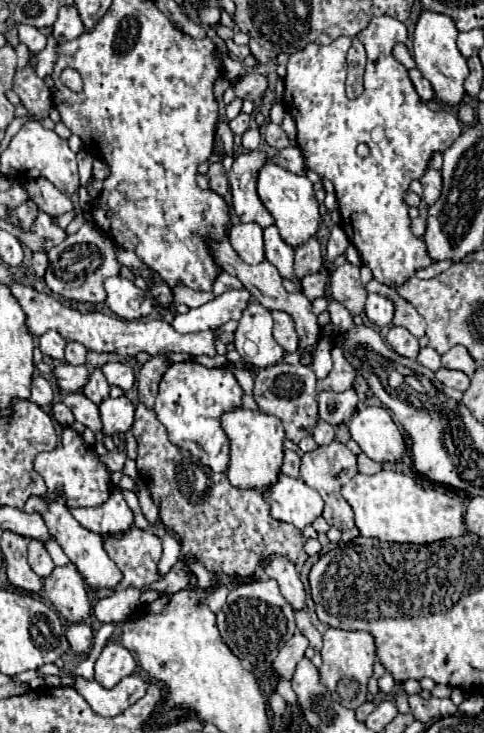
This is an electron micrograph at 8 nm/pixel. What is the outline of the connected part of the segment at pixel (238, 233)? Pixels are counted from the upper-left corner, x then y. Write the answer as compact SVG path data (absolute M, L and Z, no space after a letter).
M235 224L229 230L229 242L233 250L247 262L259 264L265 260L263 228L257 224Z

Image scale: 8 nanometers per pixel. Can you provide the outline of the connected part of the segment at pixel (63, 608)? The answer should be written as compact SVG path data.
M73 564L57 566L45 578L45 592L67 622L75 624L91 616L91 604L85 586L81 586L81 574Z

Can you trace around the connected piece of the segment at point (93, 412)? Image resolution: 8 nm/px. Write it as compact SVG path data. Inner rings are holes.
M71 392L63 398L63 404L71 408L75 414L75 420L81 422L83 426L91 428L95 434L101 432L101 418L99 418L99 408L93 404L89 398L85 398L83 392Z

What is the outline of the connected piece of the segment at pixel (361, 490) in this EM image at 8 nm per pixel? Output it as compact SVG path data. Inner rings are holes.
M383 468L373 476L357 474L341 488L341 494L355 512L355 526L369 538L397 544L429 544L463 534L465 507L461 498L423 486L393 468Z

